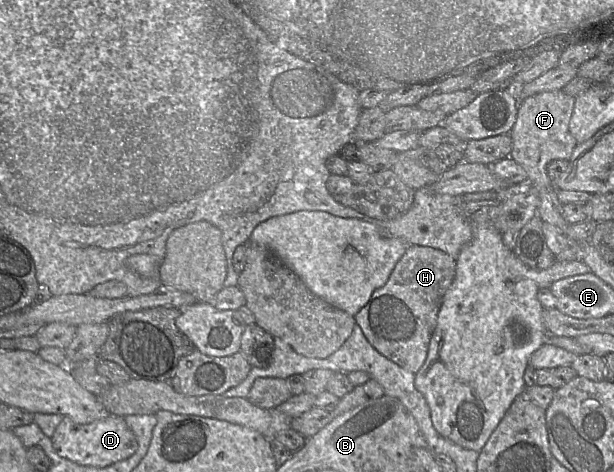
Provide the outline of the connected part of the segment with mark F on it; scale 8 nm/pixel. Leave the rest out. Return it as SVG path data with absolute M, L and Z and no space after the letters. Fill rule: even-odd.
M562 90L543 92L522 99L519 104L516 122L510 132L512 150L509 157L521 165L527 173L528 183L537 189L540 206L537 215L565 232L569 223L562 215L562 207L557 190L547 175L547 165L553 160L569 160L577 141L569 132L569 123L575 104L575 97Z

